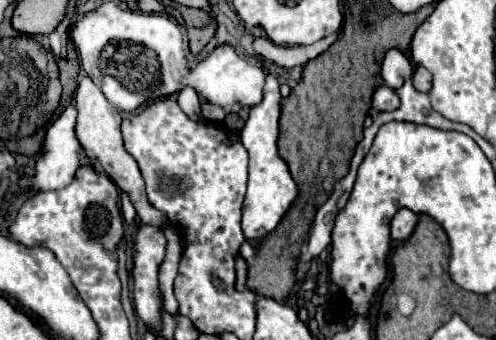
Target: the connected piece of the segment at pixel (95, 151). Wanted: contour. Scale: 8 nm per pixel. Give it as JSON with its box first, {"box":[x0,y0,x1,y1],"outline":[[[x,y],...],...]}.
{"box":[74,77,170,229],"outline":[[[82,77],[80,79],[80,85],[78,85],[78,91],[76,91],[76,97],[74,97],[74,105],[78,109],[78,141],[82,143],[84,151],[88,157],[94,157],[102,163],[106,175],[124,191],[130,195],[130,201],[134,203],[136,207],[136,213],[138,213],[138,219],[146,225],[154,225],[154,227],[160,227],[160,229],[166,229],[170,223],[166,219],[166,215],[162,215],[162,211],[158,211],[156,207],[150,205],[148,197],[144,201],[144,179],[142,179],[142,173],[138,169],[138,163],[136,159],[124,149],[124,143],[122,143],[122,133],[120,133],[120,123],[122,123],[122,117],[120,113],[108,103],[108,99],[104,97],[104,93],[100,91],[100,87],[90,79],[90,77]]]}

